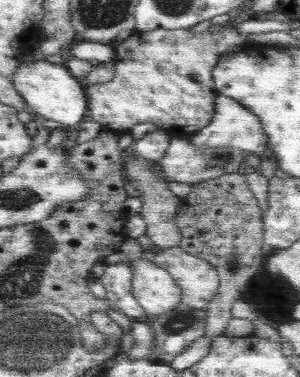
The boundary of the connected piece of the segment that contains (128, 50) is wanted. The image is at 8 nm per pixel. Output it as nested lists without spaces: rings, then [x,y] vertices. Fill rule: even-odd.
[[[231,26],[219,32],[195,34],[188,29],[155,29],[147,32],[135,32],[114,48],[114,77],[101,86],[84,87],[87,95],[87,114],[91,120],[101,124],[104,130],[131,130],[139,123],[151,123],[162,128],[171,139],[190,138],[206,127],[215,115],[215,101],[218,92],[212,79],[212,69],[219,57],[227,50],[242,45],[246,36],[234,30]]]

